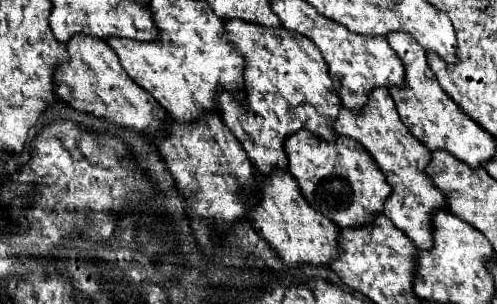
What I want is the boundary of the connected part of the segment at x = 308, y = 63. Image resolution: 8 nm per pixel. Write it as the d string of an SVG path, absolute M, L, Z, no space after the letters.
M223 21L223 27L227 41L245 57L245 97L235 101L231 93L219 93L219 113L251 163L261 173L269 173L273 167L287 169L283 139L299 129L309 129L321 139L333 139L333 121L341 101L315 43L283 27L267 29L265 25L247 25L247 21Z

